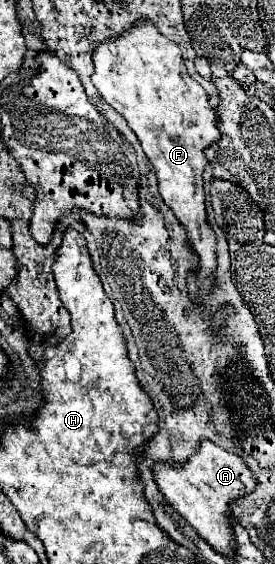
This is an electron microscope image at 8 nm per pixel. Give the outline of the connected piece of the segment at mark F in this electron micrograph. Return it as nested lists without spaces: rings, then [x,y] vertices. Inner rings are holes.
[[[141,19],[133,29],[97,43],[93,63],[93,85],[99,89],[103,101],[121,113],[139,137],[147,159],[155,167],[161,199],[185,225],[193,251],[201,257],[201,269],[187,279],[189,295],[197,299],[211,287],[217,265],[215,235],[207,225],[203,191],[203,169],[207,165],[203,151],[221,137],[209,97],[205,89],[189,77],[179,45],[163,37],[155,25],[149,25],[149,19]]]

